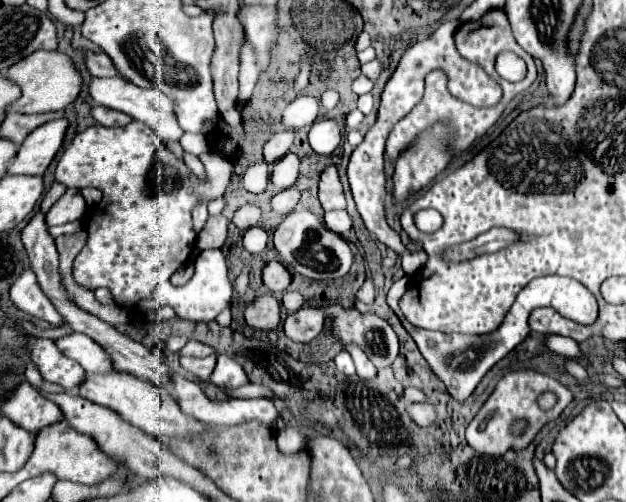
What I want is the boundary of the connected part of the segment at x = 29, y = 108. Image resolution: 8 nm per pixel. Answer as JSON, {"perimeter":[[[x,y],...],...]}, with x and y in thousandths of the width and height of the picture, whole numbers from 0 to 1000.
{"perimeter":[[[61,100],[48,112],[42,112],[38,120],[26,124],[19,135],[13,135],[10,155],[32,171],[35,191],[26,199],[26,207],[16,207],[10,215],[10,223],[29,223],[29,227],[70,227],[70,223],[93,223],[102,219],[109,207],[115,207],[121,199],[121,191],[128,187],[128,167],[131,155],[125,147],[125,139],[118,135],[115,120],[102,108],[96,108],[93,100],[86,104],[73,104],[73,100]]]}

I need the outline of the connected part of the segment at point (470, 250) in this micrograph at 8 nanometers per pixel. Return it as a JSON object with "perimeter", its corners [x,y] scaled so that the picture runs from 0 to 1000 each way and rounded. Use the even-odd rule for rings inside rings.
{"perimeter":[[[783,454],[780,462],[767,466],[764,474],[744,482],[744,486],[735,486],[735,490],[725,490],[712,502],[712,518],[722,518],[722,522],[735,522],[735,518],[748,518],[748,514],[757,514],[757,510],[767,510],[767,506],[780,506],[780,502],[796,502],[821,482],[827,482],[827,466],[821,458],[812,458],[812,454]]]}

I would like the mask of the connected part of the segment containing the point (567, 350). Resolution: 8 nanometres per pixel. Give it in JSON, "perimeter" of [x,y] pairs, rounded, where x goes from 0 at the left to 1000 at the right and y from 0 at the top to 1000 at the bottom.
{"perimeter":[[[872,669],[869,689],[872,689],[879,701],[898,705],[898,709],[911,709],[911,713],[927,713],[927,709],[930,709],[927,689],[923,689],[917,677],[901,673],[901,669]]]}

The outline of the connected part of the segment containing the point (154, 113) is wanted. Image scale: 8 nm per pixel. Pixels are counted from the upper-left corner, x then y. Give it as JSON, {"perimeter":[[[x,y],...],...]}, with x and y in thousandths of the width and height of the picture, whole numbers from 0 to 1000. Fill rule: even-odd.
{"perimeter":[[[144,151],[141,187],[150,199],[150,207],[163,207],[169,215],[179,215],[179,219],[188,219],[188,223],[201,223],[208,235],[236,247],[252,267],[252,275],[259,283],[284,279],[291,271],[291,255],[281,243],[281,231],[278,231],[278,219],[275,219],[275,203],[256,179],[220,175],[211,163],[198,163],[198,155],[153,155],[153,151]]]}

